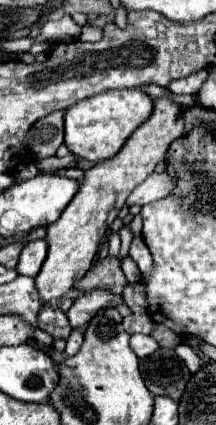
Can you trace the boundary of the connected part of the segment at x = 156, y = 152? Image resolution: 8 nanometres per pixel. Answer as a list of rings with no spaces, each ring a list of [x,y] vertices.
[[[158,98],[154,100],[152,116],[134,130],[124,148],[114,158],[102,160],[90,170],[86,170],[80,190],[76,192],[68,208],[62,212],[62,218],[58,218],[56,224],[46,226],[48,258],[44,260],[44,266],[36,276],[36,290],[42,302],[62,298],[74,286],[74,282],[78,282],[90,270],[102,238],[106,236],[110,224],[126,204],[130,192],[156,170],[156,164],[166,158],[168,146],[176,138],[180,138],[182,132],[184,120],[180,104],[170,102],[168,98]]]

